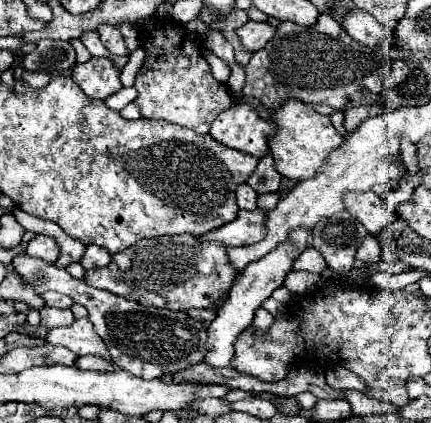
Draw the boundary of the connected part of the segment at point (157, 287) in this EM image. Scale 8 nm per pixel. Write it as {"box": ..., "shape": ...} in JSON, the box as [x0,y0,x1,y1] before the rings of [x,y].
{"box":[85,235,233,311],"shape":[[[173,235],[137,241],[113,255],[109,265],[85,271],[85,281],[91,287],[105,289],[141,305],[183,311],[191,307],[207,309],[213,297],[221,297],[225,289],[231,289],[233,269],[225,261],[223,245],[201,245],[193,235]]]}

